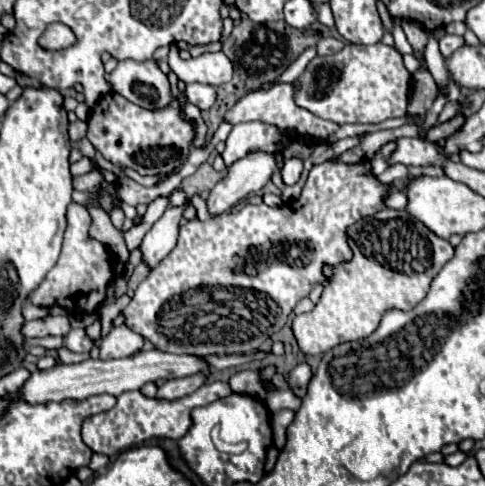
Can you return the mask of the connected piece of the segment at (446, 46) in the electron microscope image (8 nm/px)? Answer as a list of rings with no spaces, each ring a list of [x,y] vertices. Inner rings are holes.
[[[444,35],[440,39],[440,51],[444,57],[450,57],[462,45],[464,45],[464,37],[460,37],[460,35]]]

